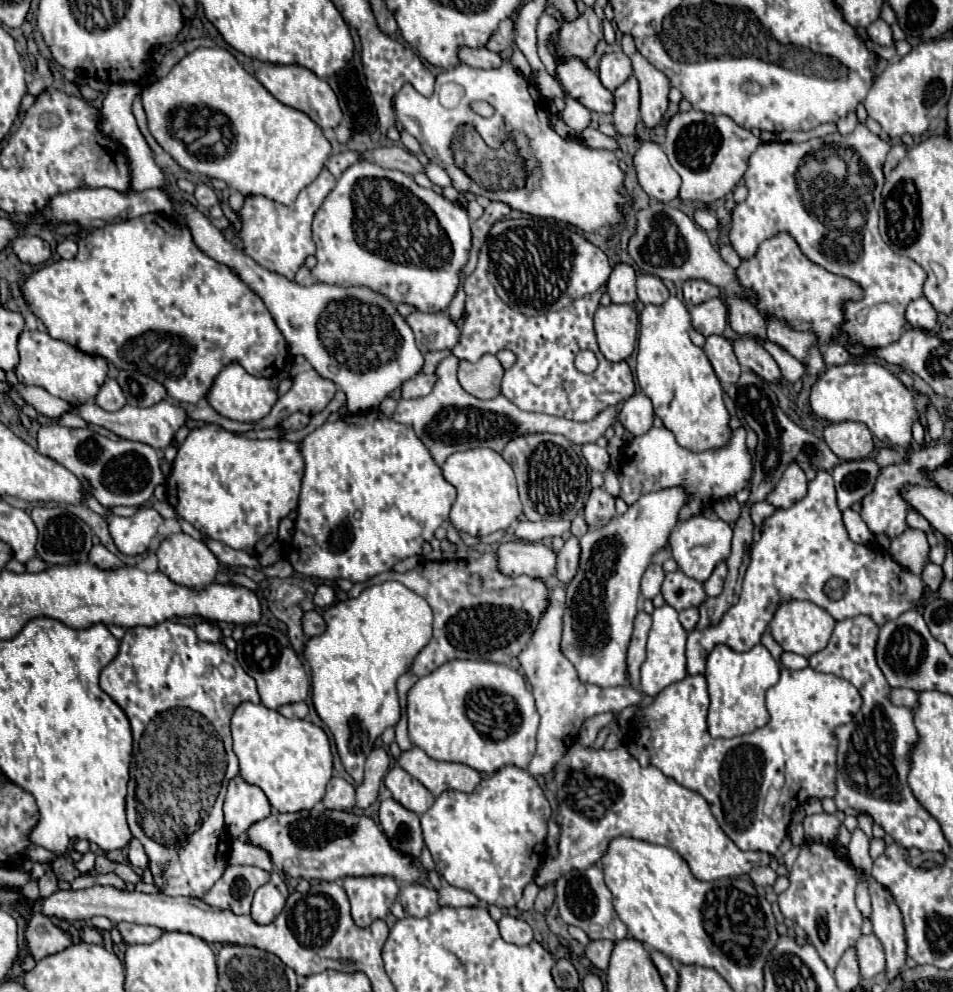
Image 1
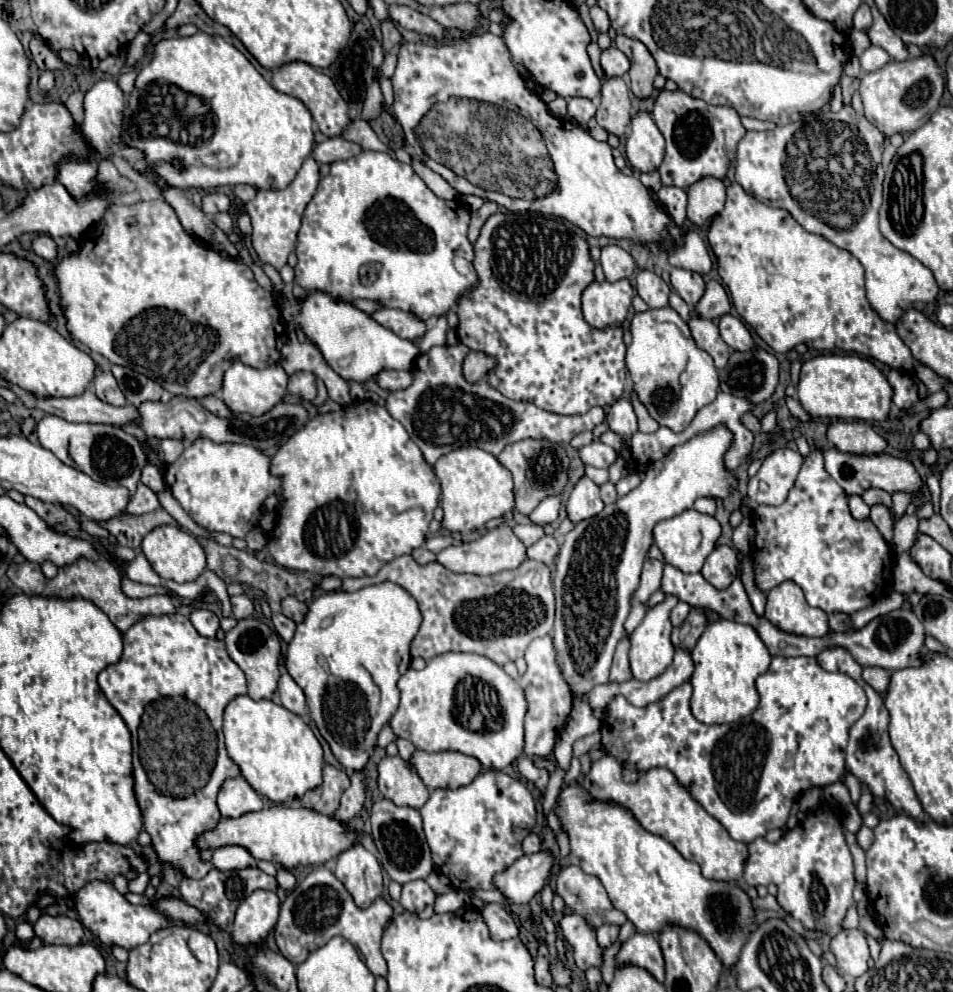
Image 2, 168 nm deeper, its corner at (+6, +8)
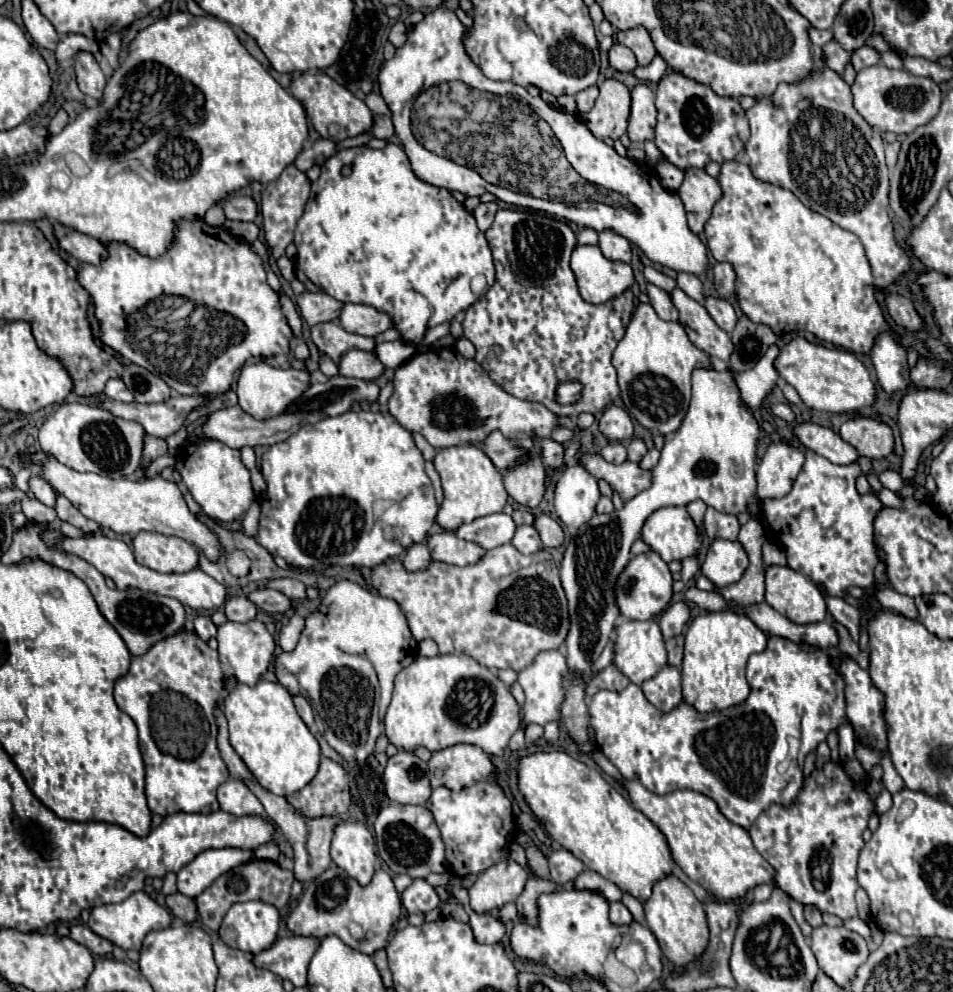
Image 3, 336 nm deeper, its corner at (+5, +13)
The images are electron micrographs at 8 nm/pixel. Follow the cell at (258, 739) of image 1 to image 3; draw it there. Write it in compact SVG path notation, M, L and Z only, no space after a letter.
M260 679L254 687L238 683L230 689L222 707L228 719L230 745L266 791L286 797L312 781L320 763L320 745L296 713L290 693L280 683L266 679Z

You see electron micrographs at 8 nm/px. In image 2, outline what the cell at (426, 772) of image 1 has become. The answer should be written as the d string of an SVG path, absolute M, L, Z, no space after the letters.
M417 750L409 764L417 770L419 778L429 790L435 788L461 788L467 786L479 772L481 762L461 752L423 752Z

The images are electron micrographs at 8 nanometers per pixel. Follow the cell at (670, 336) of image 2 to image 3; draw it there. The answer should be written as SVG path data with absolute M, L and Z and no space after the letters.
M638 303L624 337L618 341L612 363L618 371L618 387L624 409L650 433L674 433L690 403L690 375L696 365L710 365L704 351L696 349L680 323L662 321L648 303Z

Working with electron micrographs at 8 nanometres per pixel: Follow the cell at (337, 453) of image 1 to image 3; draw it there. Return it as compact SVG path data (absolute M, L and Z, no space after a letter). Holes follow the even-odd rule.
M348 411L316 425L304 425L286 441L264 451L260 471L268 489L266 499L260 499L258 541L272 555L296 567L376 567L404 553L398 549L424 543L438 511L434 487L424 471L424 457L414 445L412 433L382 411ZM378 499L392 501L392 505L380 517L374 517L372 507Z

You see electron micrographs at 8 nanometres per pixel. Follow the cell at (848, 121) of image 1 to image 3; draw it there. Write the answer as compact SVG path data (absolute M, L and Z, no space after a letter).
M860 47L856 53L852 53L852 65L856 71L878 63L880 63L880 51L876 51L874 47Z

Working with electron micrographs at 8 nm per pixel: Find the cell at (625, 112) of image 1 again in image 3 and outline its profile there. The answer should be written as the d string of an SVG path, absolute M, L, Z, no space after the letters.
M606 79L594 107L582 113L582 123L598 139L620 139L630 115L630 89L618 79Z

